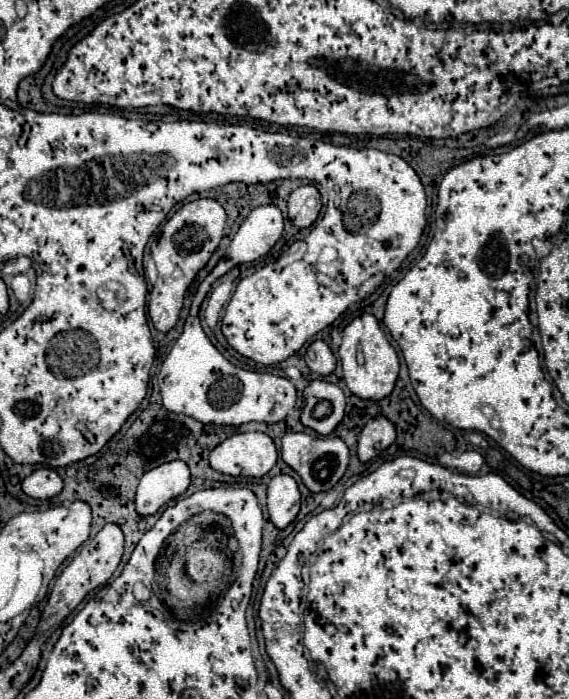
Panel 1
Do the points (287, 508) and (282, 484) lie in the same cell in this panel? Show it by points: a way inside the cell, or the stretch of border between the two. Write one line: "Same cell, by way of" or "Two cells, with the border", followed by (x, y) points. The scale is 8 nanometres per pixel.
Same cell, by way of (285, 496)

